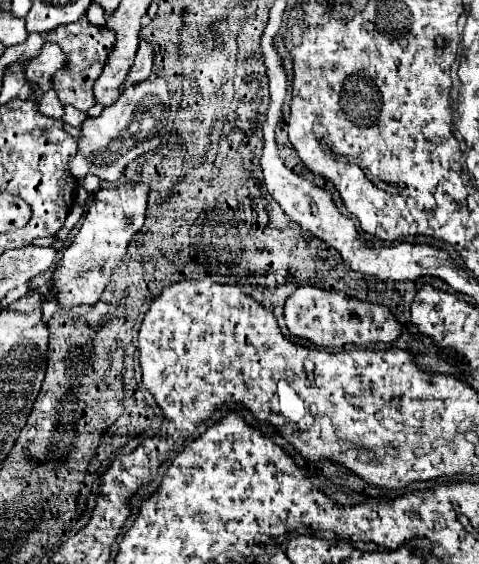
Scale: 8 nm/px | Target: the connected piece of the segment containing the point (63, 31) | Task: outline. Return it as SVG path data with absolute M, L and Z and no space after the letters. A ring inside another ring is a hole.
M82 16L74 24L58 26L56 30L46 34L46 40L56 42L68 54L68 66L64 70L58 70L54 76L54 90L64 104L72 104L74 108L78 108L82 112L86 112L88 108L92 108L96 104L92 86L106 64L106 58L116 42L114 38L116 38L114 32L110 32L104 26L92 26L86 16Z

